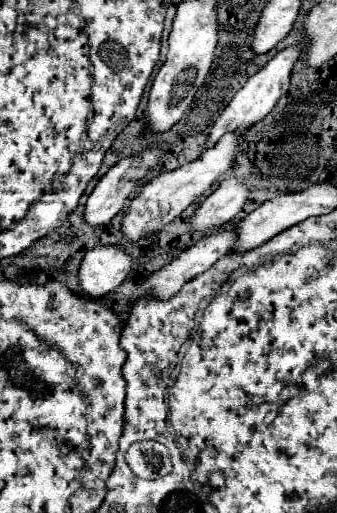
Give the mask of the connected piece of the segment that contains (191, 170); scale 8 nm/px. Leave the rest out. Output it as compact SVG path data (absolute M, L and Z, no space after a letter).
M226 134L214 148L206 150L204 154L200 154L200 158L196 158L194 162L172 170L172 172L160 172L158 176L154 176L150 182L146 182L132 198L124 218L122 218L122 234L128 242L136 242L142 236L148 236L152 232L158 232L160 228L164 228L168 222L172 222L176 216L180 216L190 202L198 200L214 180L218 180L234 162L238 144L242 142L240 134Z

